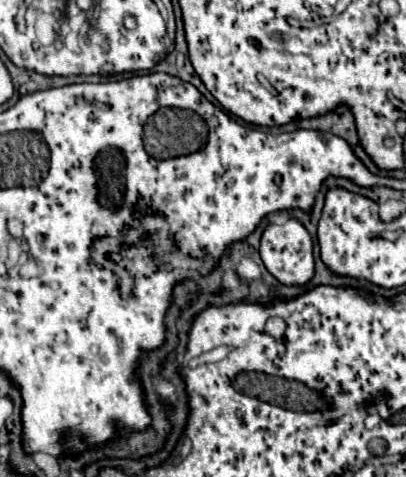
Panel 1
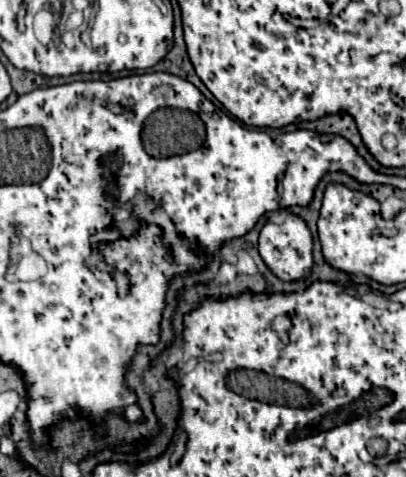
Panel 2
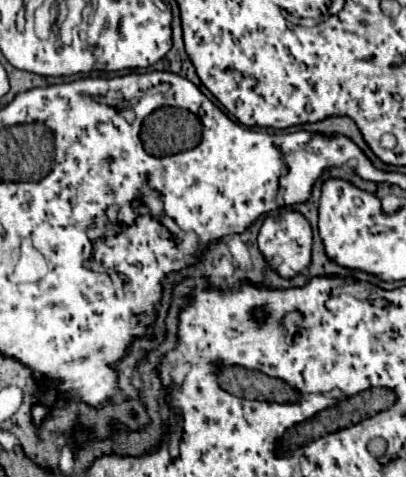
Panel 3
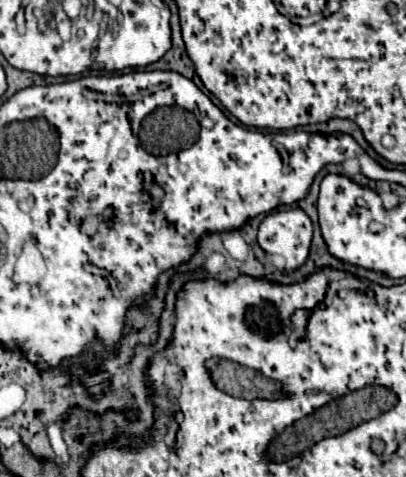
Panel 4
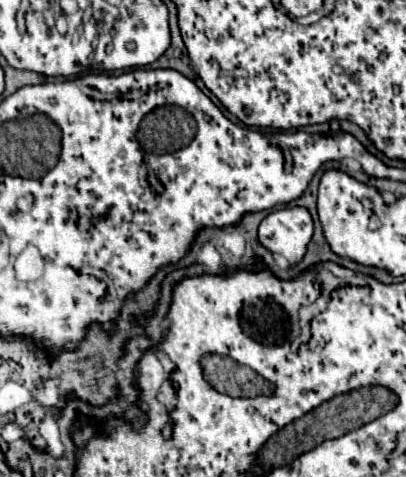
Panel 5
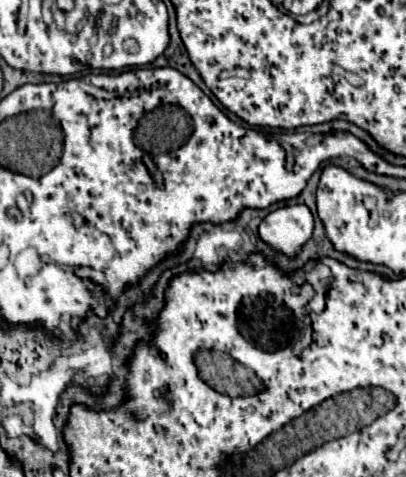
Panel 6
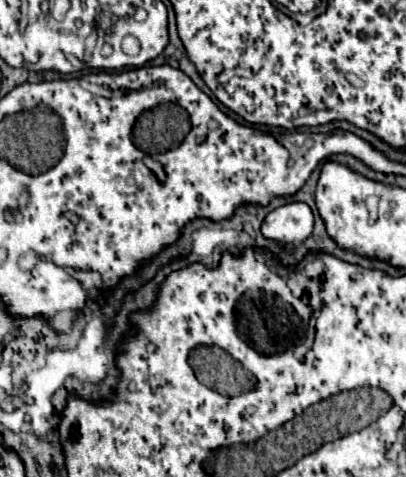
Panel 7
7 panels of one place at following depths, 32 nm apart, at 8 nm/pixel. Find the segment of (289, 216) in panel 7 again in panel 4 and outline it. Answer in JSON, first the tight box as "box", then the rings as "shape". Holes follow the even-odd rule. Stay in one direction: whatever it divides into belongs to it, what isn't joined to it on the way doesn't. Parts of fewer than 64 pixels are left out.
{"box":[258,208,312,272],"shape":[[[302,208],[268,214],[258,230],[258,244],[264,252],[286,258],[284,272],[292,272],[306,262],[310,242],[312,222]]]}

